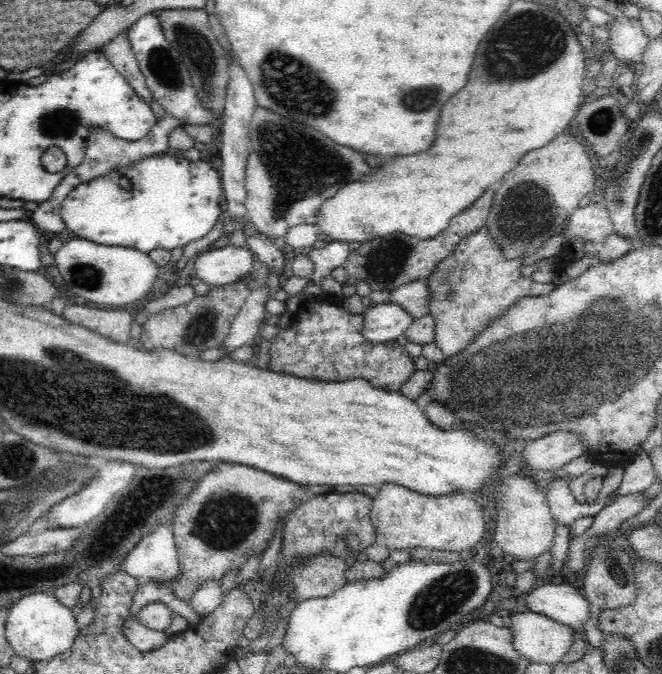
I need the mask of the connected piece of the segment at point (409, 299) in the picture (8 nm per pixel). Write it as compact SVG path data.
M419 279L394 289L390 294L390 300L386 303L402 306L413 319L422 318L428 314L430 308L427 280Z

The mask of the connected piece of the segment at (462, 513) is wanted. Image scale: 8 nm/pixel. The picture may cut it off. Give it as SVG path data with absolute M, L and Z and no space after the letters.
M394 483L379 486L380 491L373 498L369 514L375 530L377 542L390 550L407 550L408 548L430 548L430 550L446 550L446 552L459 552L469 554L473 546L484 536L484 510L468 494L454 493L446 496L430 496L406 489Z

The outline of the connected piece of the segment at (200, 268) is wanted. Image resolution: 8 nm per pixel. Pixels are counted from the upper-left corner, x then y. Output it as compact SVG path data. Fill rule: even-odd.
M224 246L203 252L191 261L190 270L211 288L236 283L249 276L253 270L252 251L246 248Z

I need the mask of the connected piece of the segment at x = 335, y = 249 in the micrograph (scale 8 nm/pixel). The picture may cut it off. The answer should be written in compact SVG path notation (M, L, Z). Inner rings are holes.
M332 241L324 248L311 248L308 258L314 264L312 283L320 285L322 281L347 260L350 248L348 243Z

